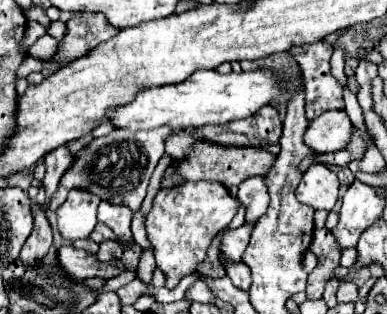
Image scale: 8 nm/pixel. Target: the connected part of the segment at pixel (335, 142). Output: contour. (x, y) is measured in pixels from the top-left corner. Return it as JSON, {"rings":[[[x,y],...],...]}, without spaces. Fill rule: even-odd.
{"rings":[[[328,110],[314,118],[306,130],[304,142],[318,154],[344,150],[352,140],[354,126],[344,110]]]}

